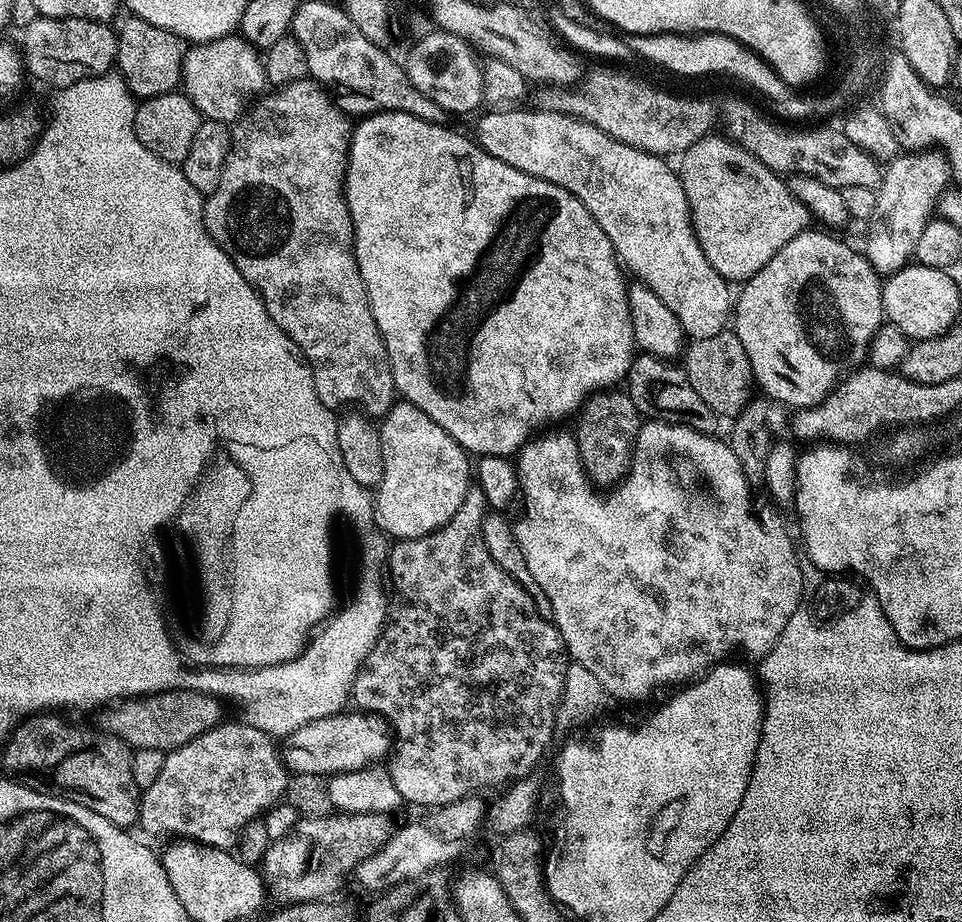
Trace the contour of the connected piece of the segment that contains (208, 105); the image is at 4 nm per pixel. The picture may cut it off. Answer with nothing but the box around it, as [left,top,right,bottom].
[183,34,266,125]

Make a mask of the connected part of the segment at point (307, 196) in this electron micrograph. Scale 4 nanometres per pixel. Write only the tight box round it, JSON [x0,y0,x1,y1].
[204,78,398,418]

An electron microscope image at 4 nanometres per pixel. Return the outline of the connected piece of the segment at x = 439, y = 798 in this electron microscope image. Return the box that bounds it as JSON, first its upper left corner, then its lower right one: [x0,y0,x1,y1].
[350,486,570,810]

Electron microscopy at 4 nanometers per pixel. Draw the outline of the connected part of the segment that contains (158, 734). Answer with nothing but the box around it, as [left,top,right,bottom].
[106,690,221,754]

